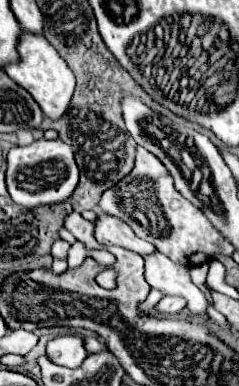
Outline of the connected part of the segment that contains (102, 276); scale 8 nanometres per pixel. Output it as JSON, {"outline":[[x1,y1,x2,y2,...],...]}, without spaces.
{"outline":[[107,266,103,268,99,274,97,274,97,282,101,284,101,288,107,288,107,290,113,290,115,288,115,278,117,278,117,270,113,266]]}

